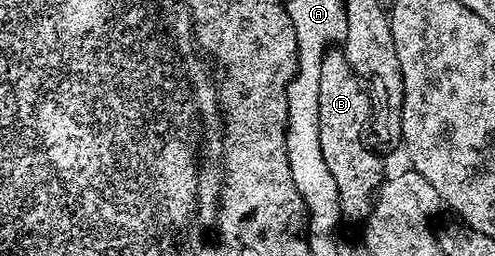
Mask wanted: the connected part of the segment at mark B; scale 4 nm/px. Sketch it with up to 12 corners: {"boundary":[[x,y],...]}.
{"boundary":[[343,48],[318,82],[318,143],[357,223],[386,180],[364,146],[373,98]]}

